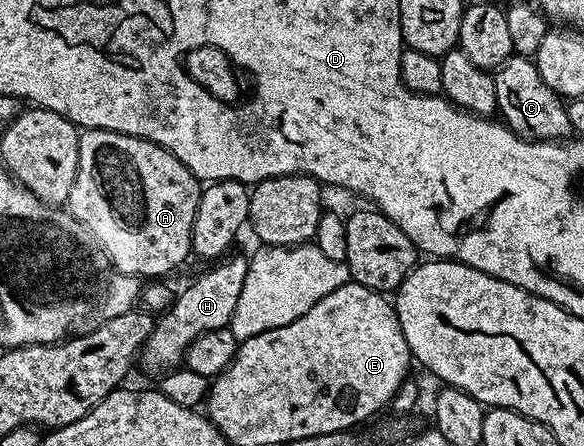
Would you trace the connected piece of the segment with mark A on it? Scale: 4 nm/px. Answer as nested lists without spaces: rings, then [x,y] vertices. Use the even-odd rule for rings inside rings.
[[[85,129],[79,135],[79,165],[77,166],[75,185],[69,194],[67,210],[101,242],[102,249],[109,254],[110,261],[108,262],[116,270],[121,271],[123,274],[138,277],[165,277],[168,271],[175,270],[185,258],[190,258],[191,229],[195,225],[195,209],[199,209],[199,197],[201,196],[202,186],[202,180],[193,176],[191,169],[187,169],[187,165],[183,165],[183,161],[179,161],[179,157],[175,157],[170,151],[155,145],[151,141],[141,139],[140,137],[131,137],[123,133],[115,133],[114,131],[90,131]]]

